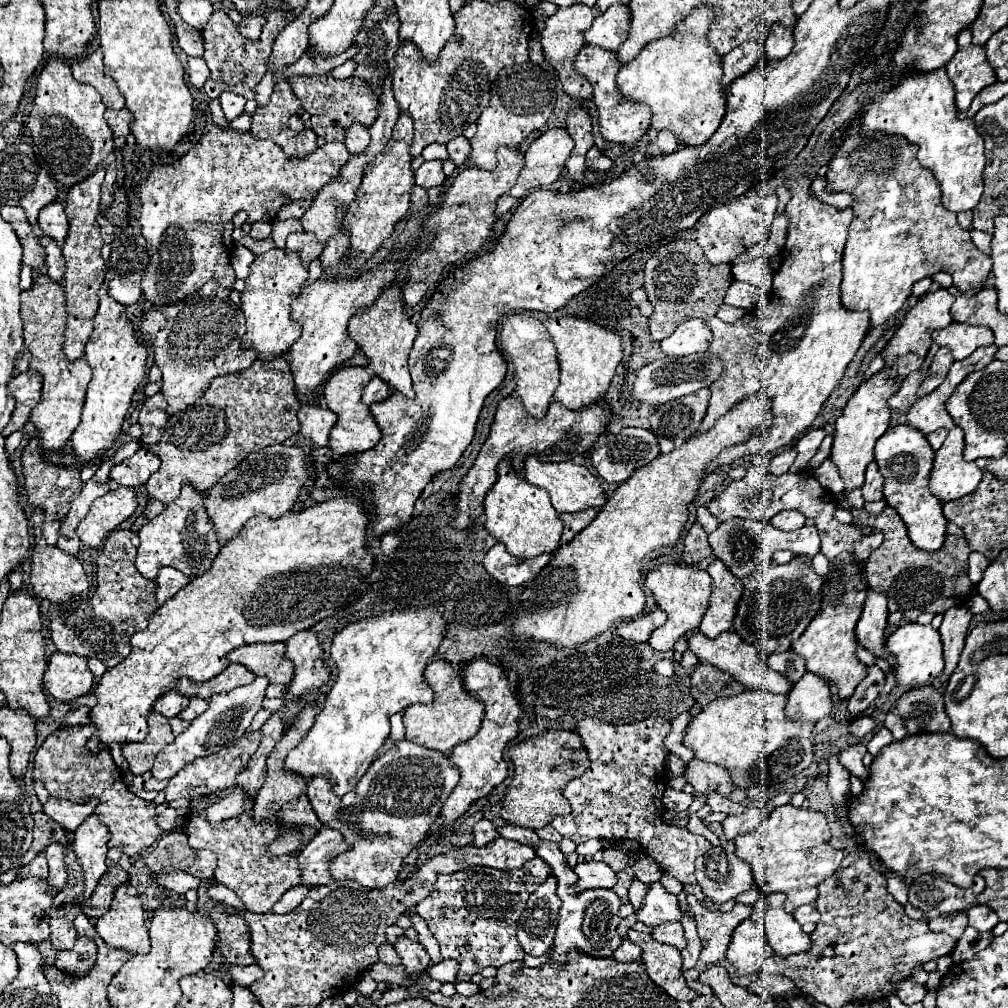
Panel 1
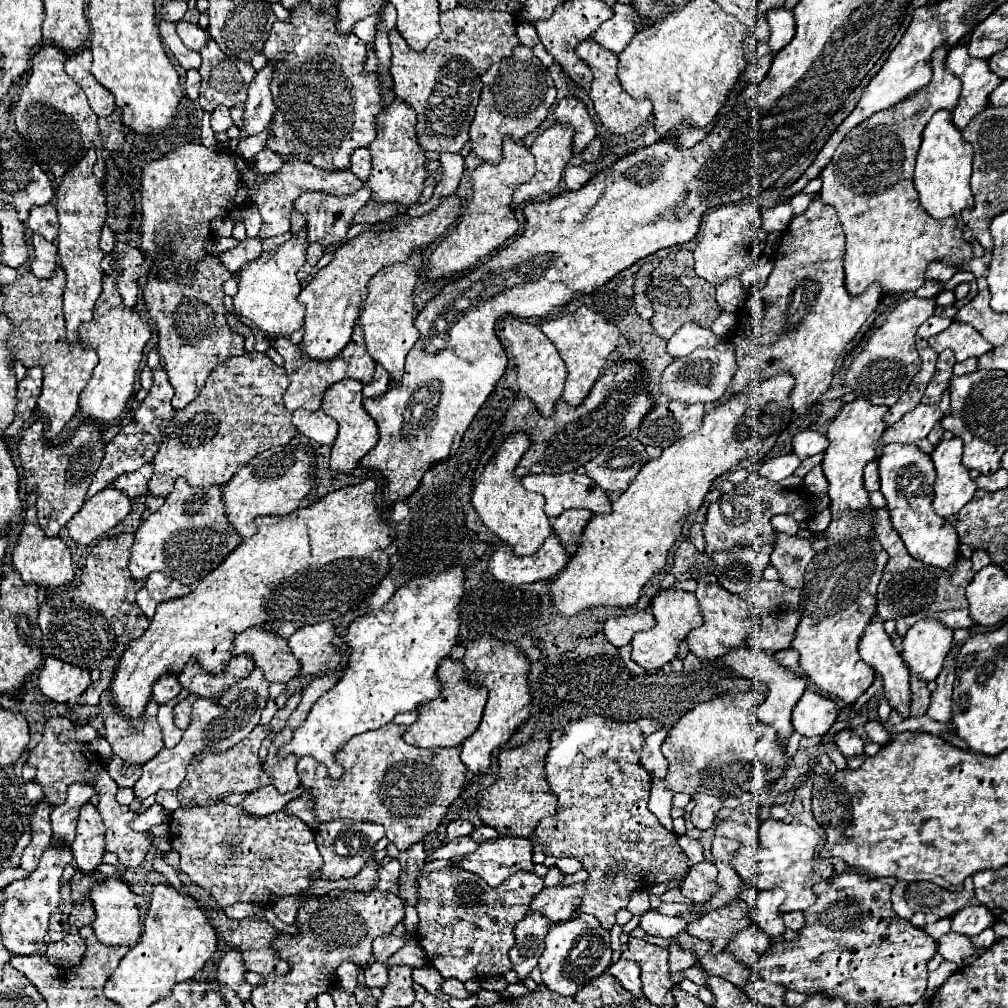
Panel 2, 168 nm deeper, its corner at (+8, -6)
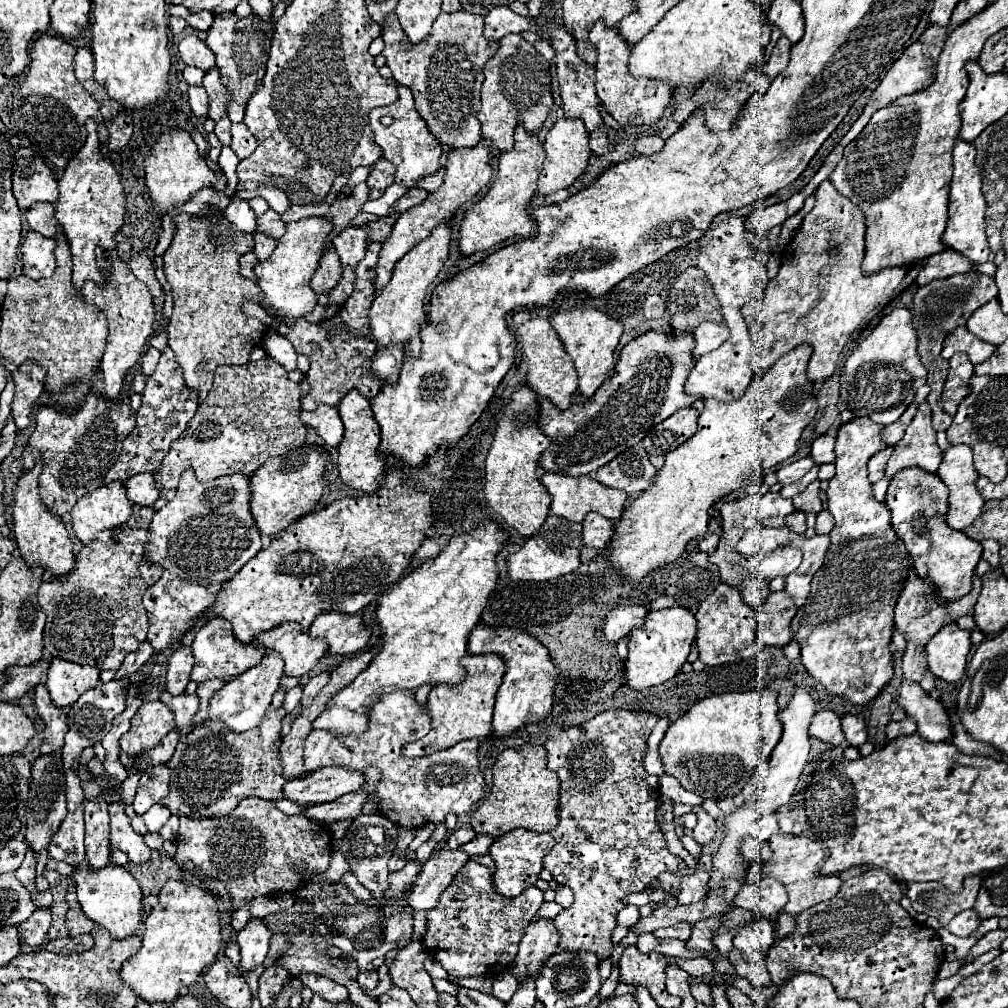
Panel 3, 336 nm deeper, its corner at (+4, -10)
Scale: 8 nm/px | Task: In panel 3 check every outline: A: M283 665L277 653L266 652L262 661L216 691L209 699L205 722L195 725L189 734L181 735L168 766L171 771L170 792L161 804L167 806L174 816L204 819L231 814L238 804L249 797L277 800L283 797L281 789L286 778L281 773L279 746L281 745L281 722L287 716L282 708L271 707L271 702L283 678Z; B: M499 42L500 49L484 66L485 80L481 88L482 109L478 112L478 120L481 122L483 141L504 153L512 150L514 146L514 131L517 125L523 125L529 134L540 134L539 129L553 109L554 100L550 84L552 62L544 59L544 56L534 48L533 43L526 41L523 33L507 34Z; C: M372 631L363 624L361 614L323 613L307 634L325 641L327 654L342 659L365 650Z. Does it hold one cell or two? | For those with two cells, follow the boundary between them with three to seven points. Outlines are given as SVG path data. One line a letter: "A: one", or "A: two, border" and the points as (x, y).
A: two, border (270, 706), (256, 727), (240, 733), (232, 732), (219, 721), (205, 721)
B: one
C: one

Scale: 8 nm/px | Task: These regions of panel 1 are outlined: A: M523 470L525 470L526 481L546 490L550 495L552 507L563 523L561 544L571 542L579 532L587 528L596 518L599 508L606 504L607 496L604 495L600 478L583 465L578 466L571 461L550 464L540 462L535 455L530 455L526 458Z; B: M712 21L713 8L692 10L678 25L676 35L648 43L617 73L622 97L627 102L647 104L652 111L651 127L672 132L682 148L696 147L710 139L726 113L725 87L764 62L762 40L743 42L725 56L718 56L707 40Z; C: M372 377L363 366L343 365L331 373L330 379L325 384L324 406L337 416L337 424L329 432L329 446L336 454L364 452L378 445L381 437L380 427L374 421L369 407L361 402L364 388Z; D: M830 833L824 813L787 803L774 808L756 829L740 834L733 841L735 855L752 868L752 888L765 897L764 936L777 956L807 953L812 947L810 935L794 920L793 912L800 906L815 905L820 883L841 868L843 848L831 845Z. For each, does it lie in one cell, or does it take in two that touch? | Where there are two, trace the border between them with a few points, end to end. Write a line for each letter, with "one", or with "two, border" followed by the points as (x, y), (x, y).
A: two, border (598, 508), (596, 506), (587, 507), (579, 511), (559, 514)
B: two, border (722, 57), (720, 82), (724, 87)
C: one
D: two, border (764, 896), (780, 891), (785, 896), (783, 908), (792, 914)

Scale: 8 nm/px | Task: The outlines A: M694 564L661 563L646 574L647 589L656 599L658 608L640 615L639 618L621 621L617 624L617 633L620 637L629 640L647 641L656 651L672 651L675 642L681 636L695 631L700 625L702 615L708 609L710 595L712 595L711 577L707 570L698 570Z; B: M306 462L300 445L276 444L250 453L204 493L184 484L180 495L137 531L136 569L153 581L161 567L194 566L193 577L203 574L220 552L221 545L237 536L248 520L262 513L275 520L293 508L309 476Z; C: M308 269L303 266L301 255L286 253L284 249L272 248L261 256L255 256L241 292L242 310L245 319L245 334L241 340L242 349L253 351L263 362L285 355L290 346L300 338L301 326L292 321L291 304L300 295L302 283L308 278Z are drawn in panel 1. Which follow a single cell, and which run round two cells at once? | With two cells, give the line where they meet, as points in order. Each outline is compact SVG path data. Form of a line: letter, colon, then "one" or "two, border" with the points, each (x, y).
A: two, border (658, 608), (666, 614), (666, 619), (646, 640)
B: two, border (203, 493), (203, 507), (220, 545)
C: one

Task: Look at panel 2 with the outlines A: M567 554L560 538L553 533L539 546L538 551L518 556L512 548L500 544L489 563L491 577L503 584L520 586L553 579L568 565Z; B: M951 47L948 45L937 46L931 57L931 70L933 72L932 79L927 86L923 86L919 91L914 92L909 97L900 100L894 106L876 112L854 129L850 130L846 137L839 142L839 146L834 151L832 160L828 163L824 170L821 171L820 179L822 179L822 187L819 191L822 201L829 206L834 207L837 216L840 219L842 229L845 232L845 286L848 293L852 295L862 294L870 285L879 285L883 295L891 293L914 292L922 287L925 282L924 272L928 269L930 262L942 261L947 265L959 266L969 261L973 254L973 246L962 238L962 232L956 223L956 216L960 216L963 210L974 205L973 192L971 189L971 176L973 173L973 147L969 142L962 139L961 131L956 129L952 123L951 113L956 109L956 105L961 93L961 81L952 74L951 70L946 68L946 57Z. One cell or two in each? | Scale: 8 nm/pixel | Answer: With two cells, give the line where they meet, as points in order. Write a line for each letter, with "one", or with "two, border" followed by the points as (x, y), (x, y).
A: one
B: two, border (950, 113), (939, 109), (923, 127), (912, 181), (919, 203), (933, 217), (954, 218)

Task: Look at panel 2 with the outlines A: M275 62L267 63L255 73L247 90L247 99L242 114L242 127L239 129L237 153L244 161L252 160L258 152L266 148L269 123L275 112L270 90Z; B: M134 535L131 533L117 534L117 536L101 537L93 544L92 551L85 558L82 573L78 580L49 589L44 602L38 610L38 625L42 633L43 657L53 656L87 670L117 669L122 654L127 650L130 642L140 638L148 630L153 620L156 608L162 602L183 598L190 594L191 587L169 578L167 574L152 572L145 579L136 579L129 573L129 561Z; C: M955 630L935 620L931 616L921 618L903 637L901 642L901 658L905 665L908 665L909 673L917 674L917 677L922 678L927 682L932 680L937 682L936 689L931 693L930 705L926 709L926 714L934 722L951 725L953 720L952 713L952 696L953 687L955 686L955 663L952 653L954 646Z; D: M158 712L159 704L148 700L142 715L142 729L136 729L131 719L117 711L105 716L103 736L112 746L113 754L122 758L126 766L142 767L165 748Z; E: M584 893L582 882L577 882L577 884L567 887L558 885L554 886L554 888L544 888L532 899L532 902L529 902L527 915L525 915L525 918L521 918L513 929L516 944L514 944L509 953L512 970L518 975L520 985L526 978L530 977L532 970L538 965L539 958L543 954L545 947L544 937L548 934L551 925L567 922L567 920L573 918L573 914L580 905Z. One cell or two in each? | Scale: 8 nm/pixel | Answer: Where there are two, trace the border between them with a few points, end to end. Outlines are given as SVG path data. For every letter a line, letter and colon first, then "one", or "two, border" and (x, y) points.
A: two, border (268, 127), (254, 134), (240, 139)
B: two, border (145, 579), (141, 588), (135, 594), (135, 601), (149, 621)
C: two, border (951, 651), (946, 656), (936, 680)
D: one
E: two, border (527, 914), (541, 913), (550, 925)

